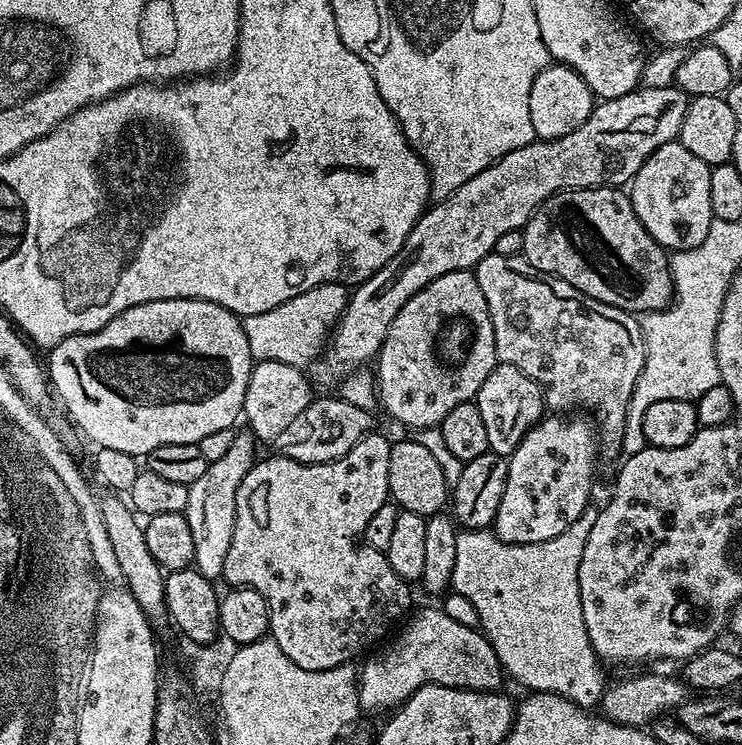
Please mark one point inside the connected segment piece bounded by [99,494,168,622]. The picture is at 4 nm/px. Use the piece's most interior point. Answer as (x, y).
(142, 576)

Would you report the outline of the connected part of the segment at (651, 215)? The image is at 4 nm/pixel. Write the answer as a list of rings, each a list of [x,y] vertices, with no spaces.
[[[678,142],[664,144],[654,150],[646,158],[646,162],[638,170],[638,174],[630,181],[630,195],[634,214],[646,226],[648,233],[661,244],[665,250],[685,252],[697,248],[710,234],[710,226],[714,222],[712,207],[710,206],[710,174],[712,168],[702,158],[694,158],[686,146]]]

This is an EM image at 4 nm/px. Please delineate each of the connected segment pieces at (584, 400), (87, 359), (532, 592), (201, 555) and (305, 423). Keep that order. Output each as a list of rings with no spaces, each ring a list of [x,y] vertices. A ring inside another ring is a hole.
[[[493,251],[476,264],[474,275],[490,310],[497,361],[522,370],[522,374],[540,385],[544,390],[545,405],[553,413],[568,414],[573,410],[589,408],[598,433],[599,455],[608,460],[621,455],[630,398],[646,362],[646,346],[639,319],[633,313],[623,312],[621,308],[582,294],[562,278],[530,266],[523,255],[507,256]]]
[[[159,300],[158,302],[139,304],[118,314],[109,324],[102,326],[96,332],[78,334],[58,342],[47,353],[47,356],[48,378],[55,395],[58,400],[64,403],[64,408],[72,415],[73,422],[93,440],[93,445],[110,450],[122,450],[137,458],[147,457],[148,452],[158,450],[158,446],[199,444],[202,438],[206,438],[206,434],[215,434],[217,430],[233,427],[237,423],[235,420],[241,419],[244,410],[246,386],[250,382],[254,363],[250,354],[250,342],[246,342],[241,317],[209,300]]]
[[[588,507],[566,530],[562,530],[562,534],[558,534],[558,538],[550,538],[546,542],[538,542],[537,544],[507,544],[502,542],[495,531],[492,530],[460,530],[458,531],[458,550],[456,551],[454,561],[454,572],[452,574],[451,591],[457,592],[464,600],[472,603],[472,608],[476,611],[476,616],[480,619],[478,628],[480,632],[487,637],[487,640],[494,648],[498,662],[503,671],[513,676],[518,683],[528,688],[532,692],[549,692],[555,696],[561,696],[567,700],[572,700],[578,707],[589,710],[595,709],[603,701],[604,689],[606,687],[606,679],[600,673],[602,667],[601,661],[598,659],[596,651],[592,648],[592,639],[590,634],[586,634],[586,622],[582,622],[582,598],[578,590],[578,562],[582,562],[582,549],[586,546],[586,538],[590,538],[590,529],[594,526],[594,518],[597,509]]]
[[[237,431],[230,451],[224,457],[218,458],[218,462],[210,462],[202,478],[188,485],[186,510],[183,514],[186,522],[190,522],[190,535],[194,537],[194,567],[207,580],[216,582],[224,575],[226,553],[230,550],[230,542],[234,538],[238,486],[242,486],[242,478],[246,478],[246,474],[258,459],[256,447],[258,441],[251,432]]]
[[[317,395],[306,406],[306,410],[302,410],[302,414],[298,414],[298,418],[294,418],[294,422],[290,422],[290,426],[282,434],[278,434],[274,442],[275,451],[303,464],[334,462],[350,454],[352,447],[373,431],[372,415],[369,409],[354,406],[354,402],[344,399],[343,395]]]

